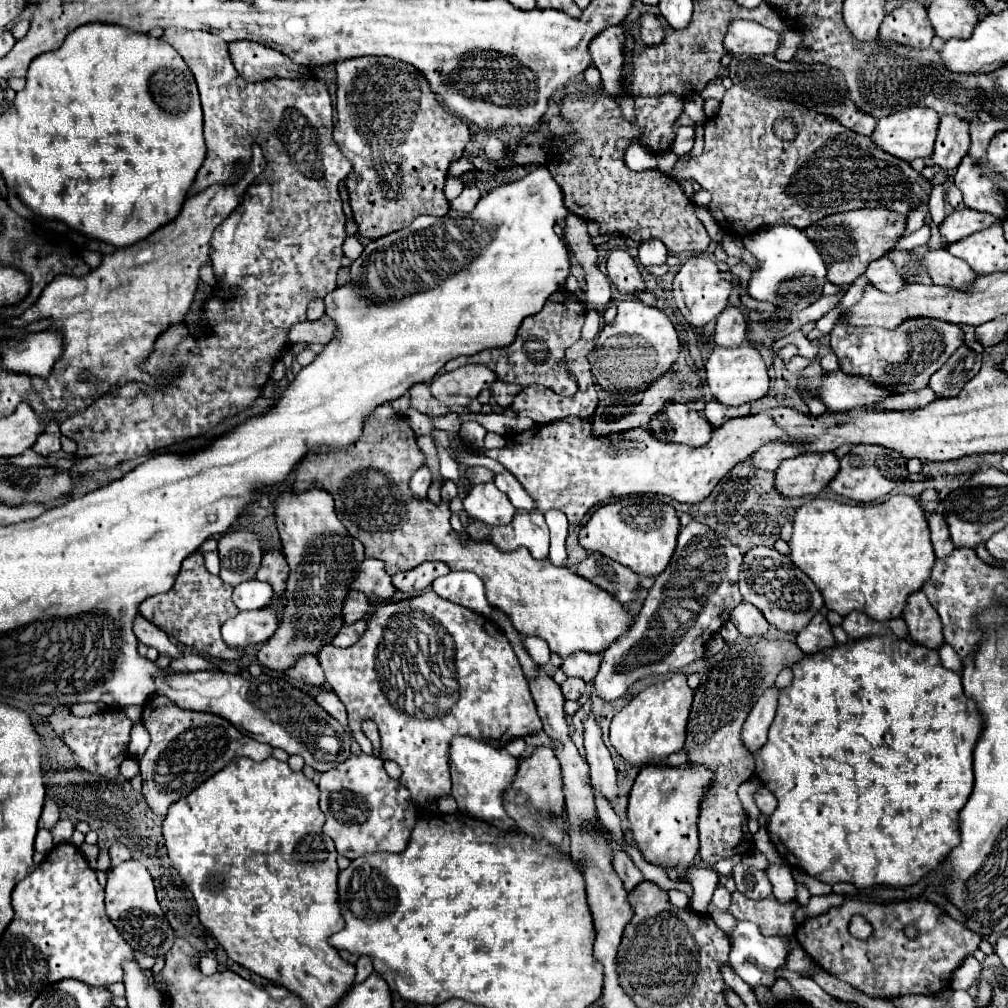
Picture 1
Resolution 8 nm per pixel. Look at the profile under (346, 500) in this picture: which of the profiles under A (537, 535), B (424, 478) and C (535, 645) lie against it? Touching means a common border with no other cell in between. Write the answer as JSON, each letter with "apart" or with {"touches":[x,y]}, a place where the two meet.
{"A":{"touches":[507,550]},"B":{"touches":[410,487]},"C":{"touches":[540,638]}}

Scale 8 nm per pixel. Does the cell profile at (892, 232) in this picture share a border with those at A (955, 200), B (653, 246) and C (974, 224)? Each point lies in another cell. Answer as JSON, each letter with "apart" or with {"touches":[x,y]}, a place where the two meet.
{"A":"apart","B":"apart","C":"apart"}

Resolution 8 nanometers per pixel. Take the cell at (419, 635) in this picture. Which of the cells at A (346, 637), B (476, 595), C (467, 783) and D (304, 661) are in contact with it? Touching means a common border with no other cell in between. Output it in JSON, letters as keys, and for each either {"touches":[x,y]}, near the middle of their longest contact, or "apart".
{"A":{"touches":[355,642]},"B":{"touches":[459,604]},"C":{"touches":[468,736]},"D":{"touches":[321,667]}}

